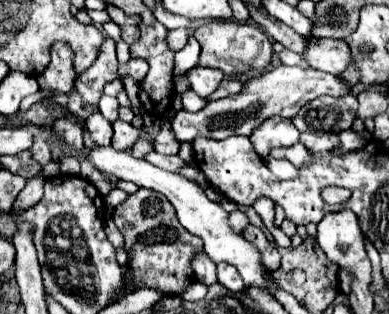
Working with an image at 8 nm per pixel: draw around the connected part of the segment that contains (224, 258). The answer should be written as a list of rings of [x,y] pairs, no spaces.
[[[108,146],[108,148],[92,148],[92,150],[90,150],[90,160],[92,160],[94,166],[96,166],[98,170],[102,170],[102,172],[110,172],[110,174],[114,174],[114,176],[120,178],[120,180],[130,180],[130,182],[134,182],[134,184],[138,184],[138,186],[142,186],[142,188],[150,188],[150,190],[156,190],[156,192],[164,194],[164,196],[172,202],[172,206],[174,206],[174,210],[176,210],[176,214],[178,214],[180,224],[182,224],[190,234],[202,238],[204,250],[208,252],[208,256],[210,256],[216,264],[218,264],[218,262],[228,262],[228,264],[232,264],[232,266],[238,270],[238,274],[242,276],[244,286],[248,286],[248,288],[250,288],[250,286],[256,286],[256,288],[264,288],[264,290],[268,290],[268,292],[270,292],[272,288],[278,288],[278,284],[276,284],[274,278],[272,278],[272,272],[262,264],[262,254],[260,254],[260,250],[258,250],[254,244],[250,244],[250,242],[244,238],[242,232],[234,230],[234,228],[228,224],[228,212],[220,206],[220,202],[208,200],[206,194],[204,194],[204,190],[202,190],[198,184],[186,180],[186,178],[180,176],[180,174],[162,170],[162,168],[158,168],[158,166],[146,162],[146,160],[136,160],[136,158],[130,156],[130,152],[118,152],[118,150],[114,150],[112,146]]]

